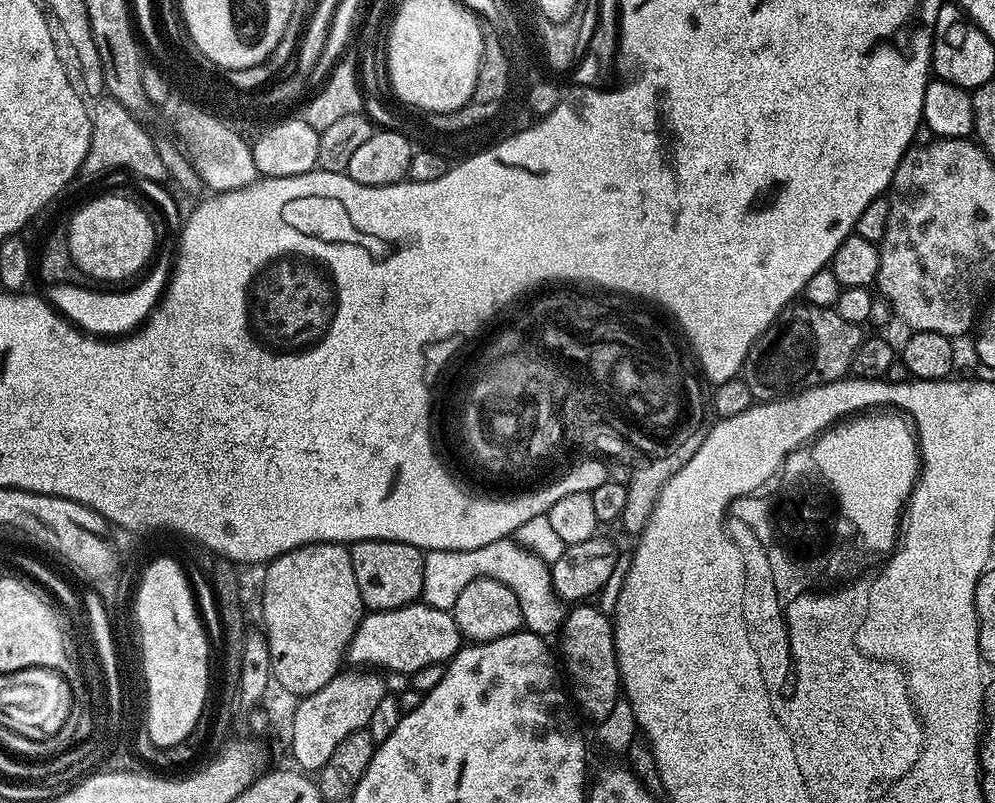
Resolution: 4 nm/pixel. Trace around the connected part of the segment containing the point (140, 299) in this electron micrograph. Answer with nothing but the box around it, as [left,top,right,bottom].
[47,249,174,338]

